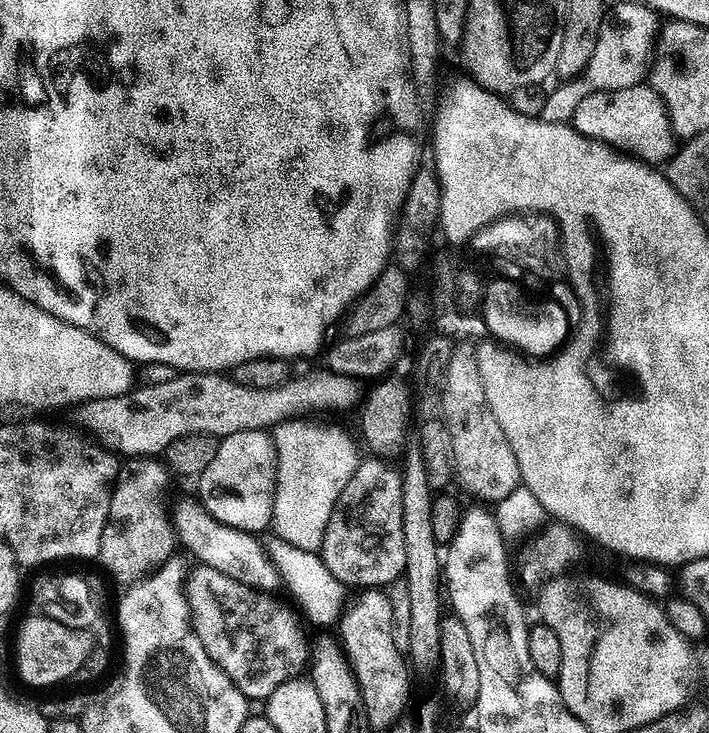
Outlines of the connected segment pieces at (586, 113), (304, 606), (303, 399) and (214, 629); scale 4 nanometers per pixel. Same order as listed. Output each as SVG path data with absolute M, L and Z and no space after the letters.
M644 82L621 92L595 92L582 98L570 123L591 140L602 140L645 164L667 165L670 157L678 151L678 137L670 130L668 111L662 107L660 96Z
M275 534L269 537L269 540L263 541L264 550L268 553L274 570L280 575L283 591L288 591L296 599L295 607L302 613L303 619L307 623L309 620L312 624L335 625L342 615L340 603L344 600L345 584L338 578L334 578L330 570L326 570L319 551L311 552L302 550L298 546L290 546L290 542Z
M327 370L319 371L308 372L305 376L293 375L282 386L274 386L270 390L254 390L248 386L242 386L234 382L228 374L180 372L174 378L170 378L170 382L147 383L143 386L144 388L133 387L132 391L121 396L88 400L75 409L76 420L95 443L107 448L110 452L124 458L156 458L163 454L166 446L170 446L170 442L174 442L174 438L186 438L186 434L206 434L223 438L230 434L238 434L242 430L262 432L274 429L287 420L316 414L312 412L340 412L343 408L354 407L355 409L361 403L361 385L352 377Z
M196 566L193 572L191 569L182 585L185 602L188 603L188 618L194 634L198 634L198 642L202 642L208 657L249 701L267 701L268 696L282 686L282 682L299 677L305 671L310 660L310 644L307 639L304 641L304 632L300 629L301 617L295 611L288 612L282 601L275 600L275 595L246 586L222 574L222 570L205 566Z

